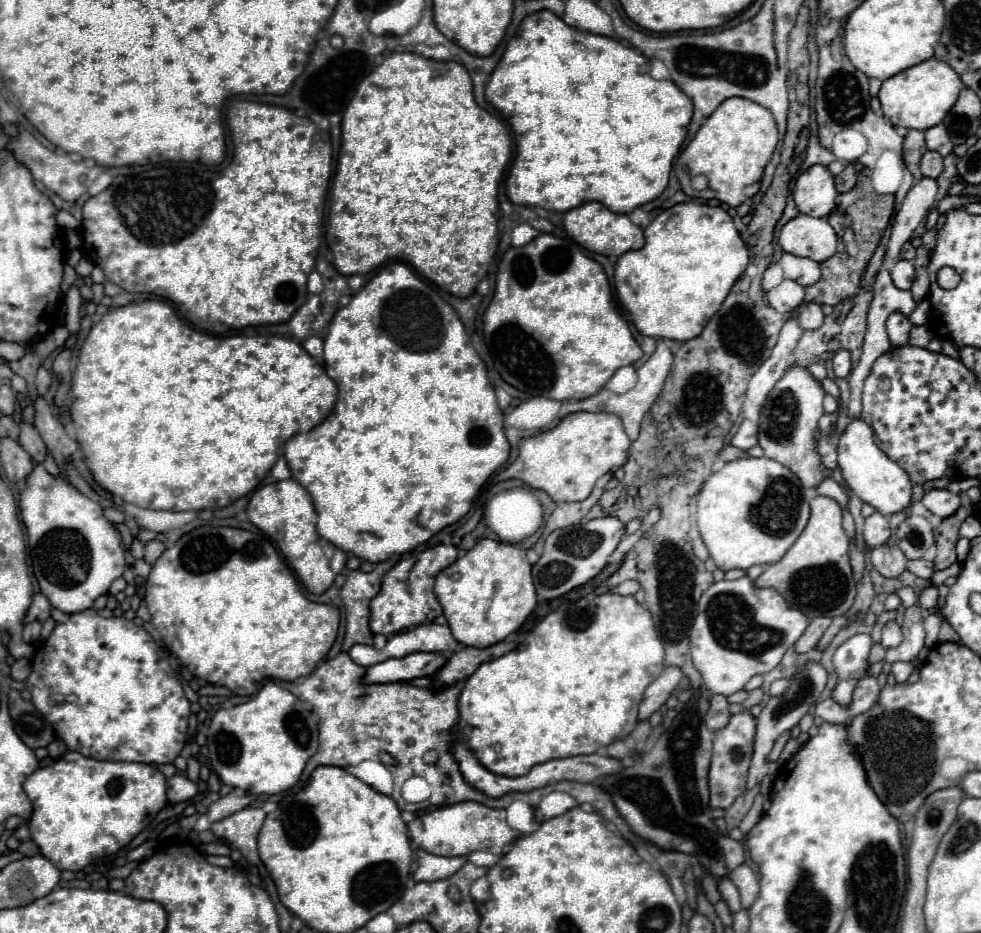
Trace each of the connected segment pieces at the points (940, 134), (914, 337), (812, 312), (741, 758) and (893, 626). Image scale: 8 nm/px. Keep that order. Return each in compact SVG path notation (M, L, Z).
M944 125L930 127L928 131L924 131L924 135L926 135L926 145L928 145L928 149L938 151L942 157L946 157L946 155L952 153L954 145L952 145L952 141L950 141Z
M912 327L910 331L910 343L916 347L926 347L932 339L932 333L928 327Z
M810 303L806 307L800 307L798 321L800 321L802 329L818 329L822 325L822 321L824 321L824 313L822 313L820 305Z
M738 713L730 717L730 723L716 731L714 737L714 753L712 753L712 765L710 765L710 807L716 809L728 809L736 797L740 797L746 789L746 775L748 765L752 759L752 747L754 747L754 733L756 733L756 721L750 713Z
M896 621L886 623L884 629L882 629L882 641L880 641L880 645L888 649L888 647L898 647L900 643L902 643L902 629L900 629L900 625Z

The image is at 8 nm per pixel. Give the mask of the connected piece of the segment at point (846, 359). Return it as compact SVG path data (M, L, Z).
M844 349L842 351L836 351L834 355L834 377L836 379L844 379L850 375L850 369L852 369L852 363L850 363L850 353L846 353Z

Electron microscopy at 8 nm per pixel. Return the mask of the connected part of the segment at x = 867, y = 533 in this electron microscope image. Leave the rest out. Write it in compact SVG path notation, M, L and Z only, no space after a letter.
M876 511L870 517L866 517L866 523L864 523L864 541L866 541L866 545L880 547L890 539L890 535L892 535L892 531L890 531L888 519L882 513Z

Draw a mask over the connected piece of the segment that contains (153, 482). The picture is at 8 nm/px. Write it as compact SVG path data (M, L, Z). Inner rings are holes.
M146 299L142 303L130 303L124 307L116 307L108 311L88 333L82 349L80 361L76 365L72 387L68 397L70 400L70 415L76 429L76 439L94 479L100 487L110 491L112 495L122 497L124 501L154 509L154 511L202 511L202 509L218 509L234 503L236 499L252 493L264 475L274 467L280 457L280 449L284 439L288 441L296 433L306 433L320 425L330 413L336 403L336 383L326 375L324 367L310 357L304 347L296 339L286 339L279 335L254 335L248 337L236 333L229 336L216 336L192 328L182 321L174 309L166 301Z

